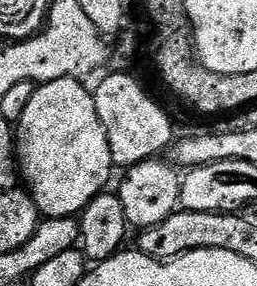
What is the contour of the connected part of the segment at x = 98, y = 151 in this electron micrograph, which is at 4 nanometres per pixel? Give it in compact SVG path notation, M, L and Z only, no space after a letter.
M71 77L35 86L32 101L28 101L16 124L16 162L20 175L30 192L30 198L38 207L39 216L47 219L81 216L83 209L107 190L110 171L115 170L112 153L108 149L108 137L96 113L93 90L82 83L85 82L81 78Z

